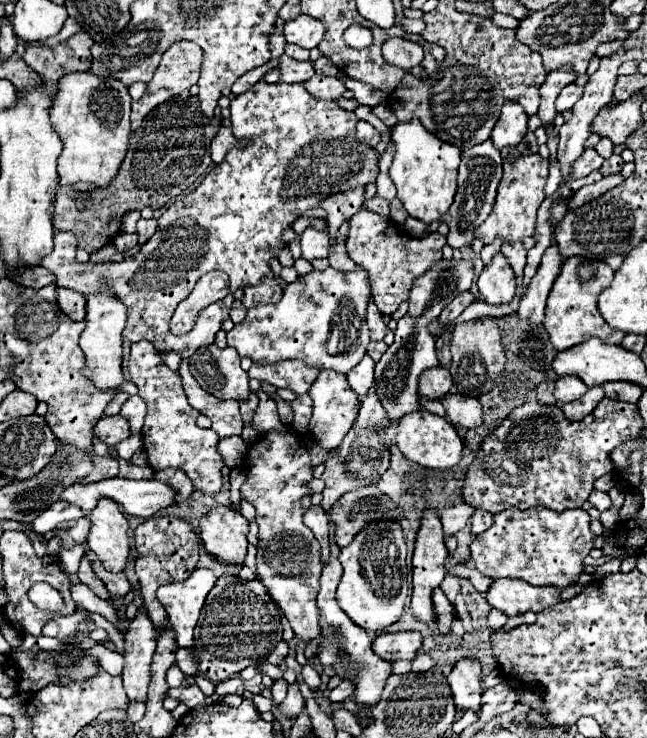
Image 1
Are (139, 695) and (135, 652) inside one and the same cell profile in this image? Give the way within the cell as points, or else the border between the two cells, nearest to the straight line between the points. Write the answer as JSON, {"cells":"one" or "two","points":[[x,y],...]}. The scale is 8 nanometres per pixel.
{"cells":"one","points":[[134,674]]}

